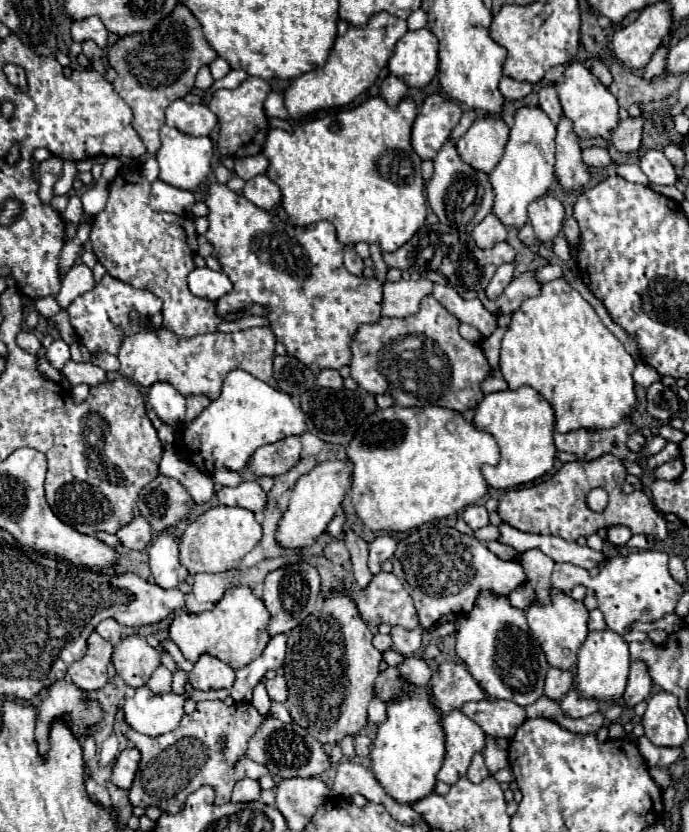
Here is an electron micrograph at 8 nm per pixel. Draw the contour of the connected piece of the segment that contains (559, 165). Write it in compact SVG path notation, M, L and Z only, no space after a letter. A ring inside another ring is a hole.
M562 117L558 123L558 137L556 137L556 179L562 187L562 191L572 193L580 187L584 187L592 173L588 171L588 165L582 161L578 137L572 129L572 121L568 117Z

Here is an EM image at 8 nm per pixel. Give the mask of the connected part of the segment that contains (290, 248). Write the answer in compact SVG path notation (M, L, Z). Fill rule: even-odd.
M210 185L206 195L206 205L210 209L208 215L208 231L206 239L212 243L212 255L220 261L222 273L226 273L232 281L232 291L218 299L218 313L230 313L244 309L252 303L262 303L270 309L270 329L276 335L276 341L282 343L288 355L300 359L314 373L322 369L340 369L350 365L350 343L360 325L378 323L382 319L380 303L382 303L382 283L386 282L388 267L382 259L382 251L377 243L370 245L370 255L376 263L376 281L366 277L350 275L342 263L344 245L336 239L334 225L330 221L318 221L308 227L300 227L300 239L296 239L296 229L286 221L278 221L276 215L256 207L242 195L232 193L226 185Z

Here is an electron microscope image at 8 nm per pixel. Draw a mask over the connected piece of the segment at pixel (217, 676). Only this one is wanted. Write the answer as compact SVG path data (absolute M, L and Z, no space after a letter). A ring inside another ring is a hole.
M202 655L194 669L188 673L188 681L194 689L230 689L234 685L236 671L212 655Z

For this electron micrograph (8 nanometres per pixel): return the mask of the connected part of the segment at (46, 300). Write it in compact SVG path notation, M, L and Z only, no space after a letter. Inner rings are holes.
M42 297L42 299L36 299L36 301L34 301L34 307L38 309L38 313L40 313L42 317L52 317L54 313L60 311L60 305L56 303L54 297Z

